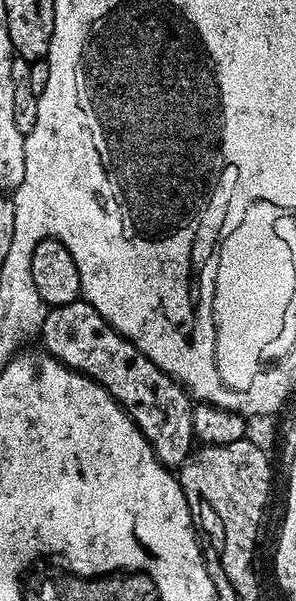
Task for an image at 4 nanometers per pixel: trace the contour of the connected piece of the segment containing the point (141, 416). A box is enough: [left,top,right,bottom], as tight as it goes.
[37,300,197,468]

